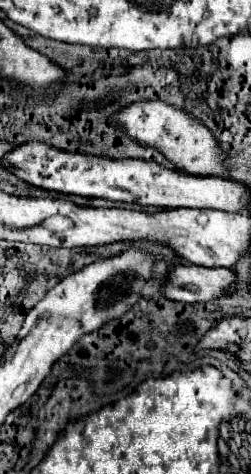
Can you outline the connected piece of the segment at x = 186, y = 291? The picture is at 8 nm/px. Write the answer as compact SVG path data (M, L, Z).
M178 265L174 267L164 281L162 295L172 301L198 303L224 297L228 287L234 285L234 271L216 267L198 267L198 265Z

